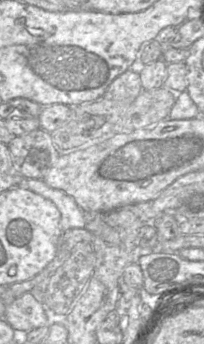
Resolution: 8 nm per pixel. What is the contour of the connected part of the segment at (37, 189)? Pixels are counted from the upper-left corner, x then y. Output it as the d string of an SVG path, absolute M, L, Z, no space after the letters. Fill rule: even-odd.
M23 179L18 187L37 193L57 206L61 214L62 232L72 228L87 227L87 214L71 196L62 190L49 187L43 179Z

